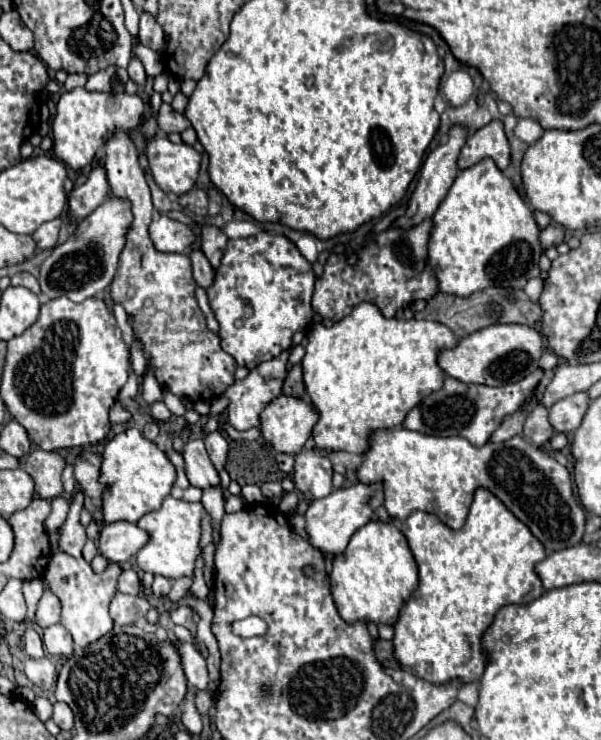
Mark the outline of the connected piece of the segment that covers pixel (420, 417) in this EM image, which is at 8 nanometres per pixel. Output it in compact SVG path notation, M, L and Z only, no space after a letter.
M540 368L534 370L534 374L528 374L520 382L512 382L498 388L464 384L456 378L446 378L440 390L432 392L418 406L410 410L402 426L408 430L430 434L430 436L462 436L474 446L484 446L492 436L492 432L500 426L500 422L524 404L524 400L530 396L532 388L540 382L540 378L542 378Z

